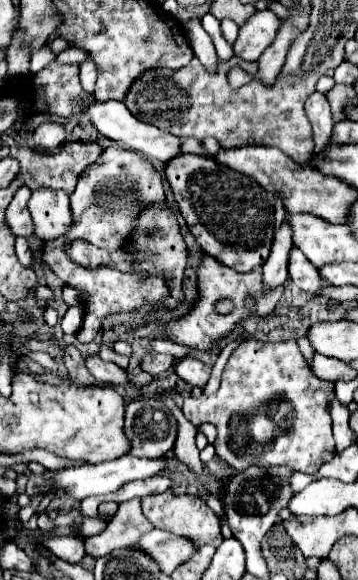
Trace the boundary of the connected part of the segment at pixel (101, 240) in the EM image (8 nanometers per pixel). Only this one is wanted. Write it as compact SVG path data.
M106 148L100 156L100 162L92 166L92 170L84 172L74 194L70 196L72 206L72 230L64 236L66 242L86 240L98 248L114 250L128 242L128 234L132 226L136 226L136 218L140 214L140 206L162 204L164 188L162 176L150 164L150 160L142 158L142 154L126 148Z

